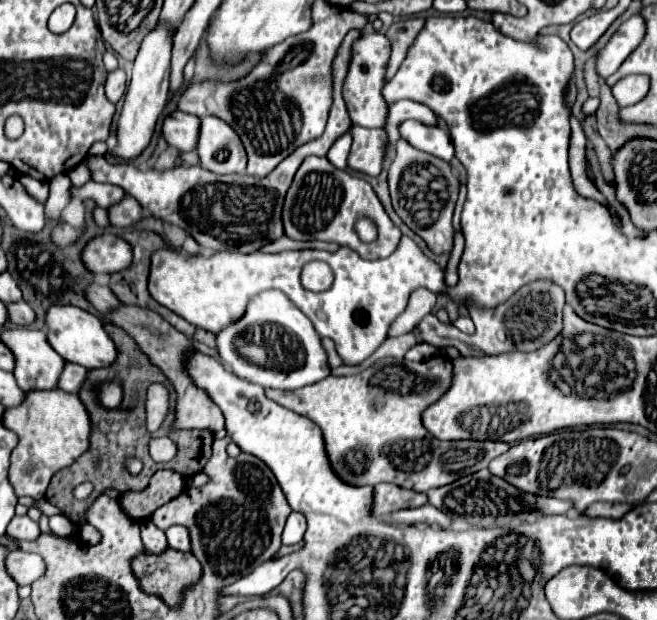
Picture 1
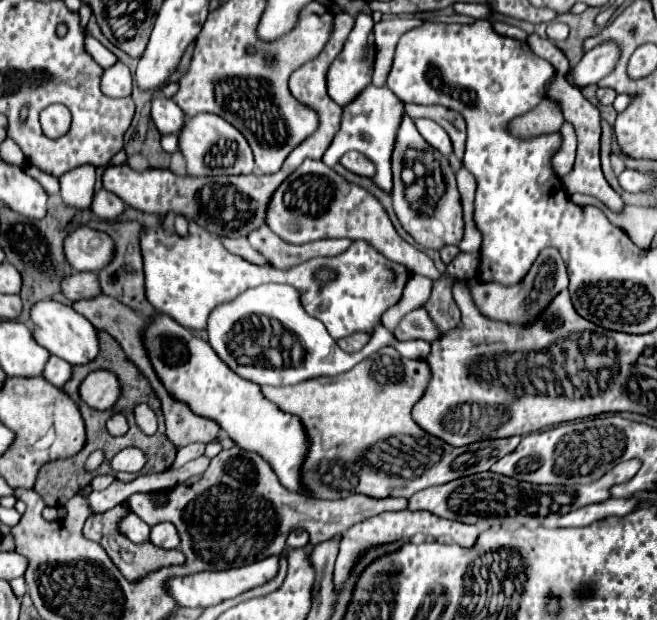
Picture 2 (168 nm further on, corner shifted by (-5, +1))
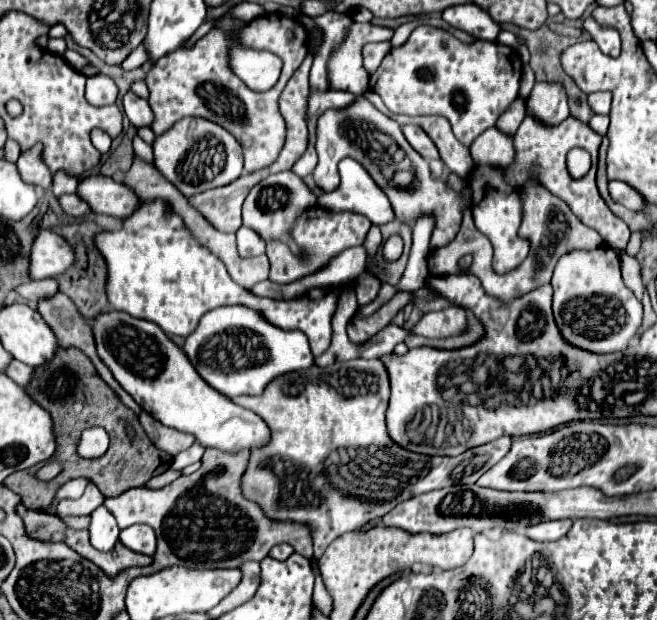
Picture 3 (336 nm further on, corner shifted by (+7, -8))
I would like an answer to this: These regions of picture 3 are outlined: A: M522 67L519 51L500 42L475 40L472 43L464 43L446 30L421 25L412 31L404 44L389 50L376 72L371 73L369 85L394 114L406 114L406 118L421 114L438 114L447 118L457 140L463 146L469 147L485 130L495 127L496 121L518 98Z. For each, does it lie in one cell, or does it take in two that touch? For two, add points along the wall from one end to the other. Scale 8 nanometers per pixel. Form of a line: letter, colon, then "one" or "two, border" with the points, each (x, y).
A: one

